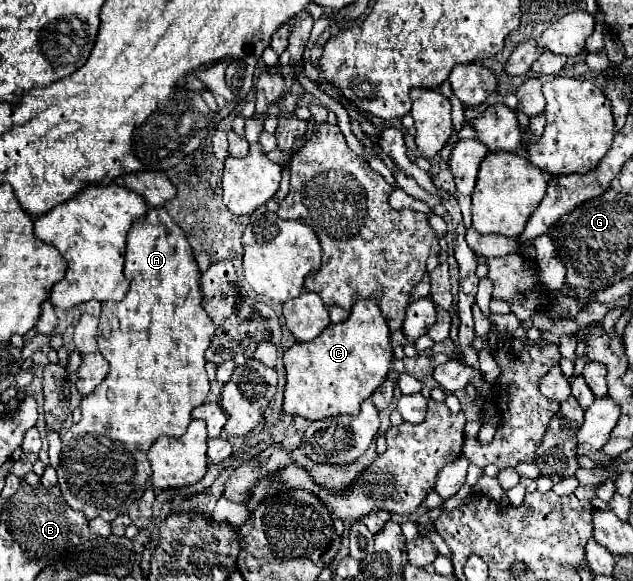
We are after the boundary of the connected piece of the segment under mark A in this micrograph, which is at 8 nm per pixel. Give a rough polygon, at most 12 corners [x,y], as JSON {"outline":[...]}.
{"outline":[[167,210],[135,220],[59,488],[113,522],[205,402],[215,334]]}

